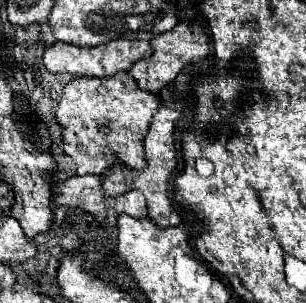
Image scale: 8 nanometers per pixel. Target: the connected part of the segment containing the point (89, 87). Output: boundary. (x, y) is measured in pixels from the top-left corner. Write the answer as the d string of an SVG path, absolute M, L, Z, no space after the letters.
M116 74L108 78L76 76L62 90L56 120L62 128L64 152L76 162L76 172L102 174L116 160L140 170L144 168L142 140L148 132L148 124L160 104L160 100L138 88L136 80L128 74Z

